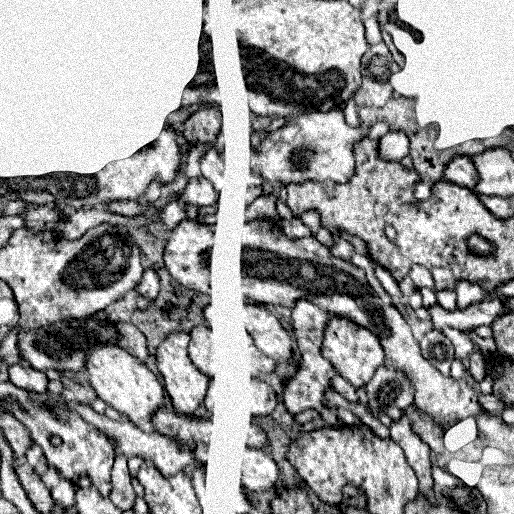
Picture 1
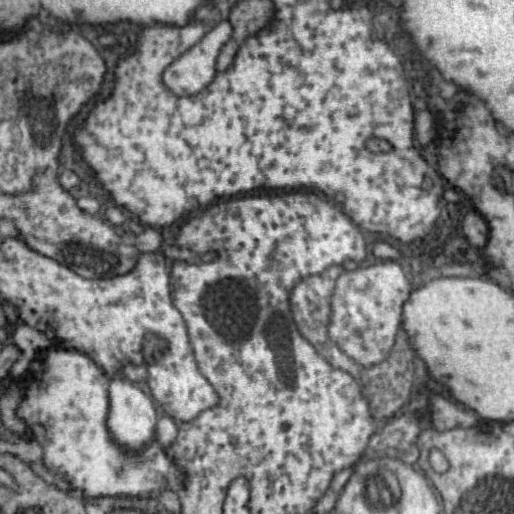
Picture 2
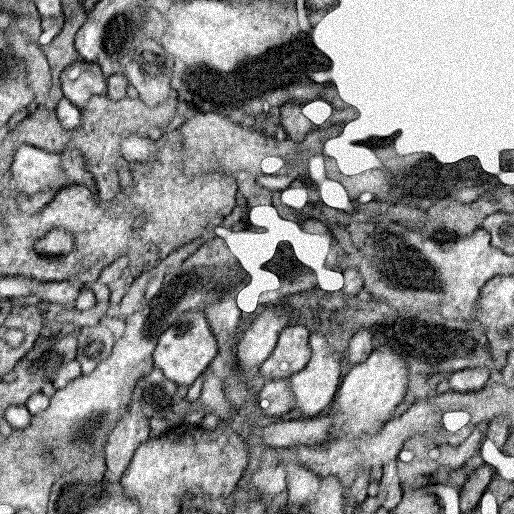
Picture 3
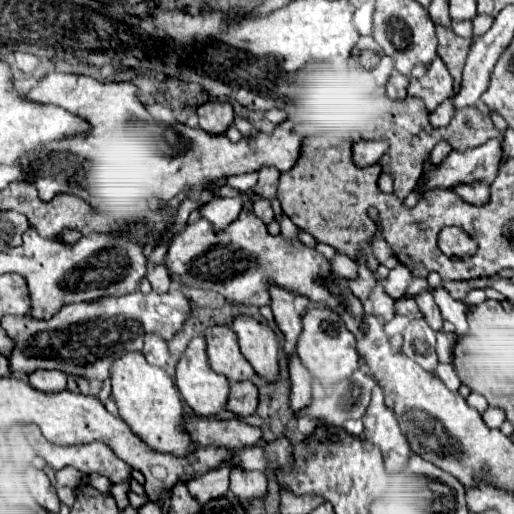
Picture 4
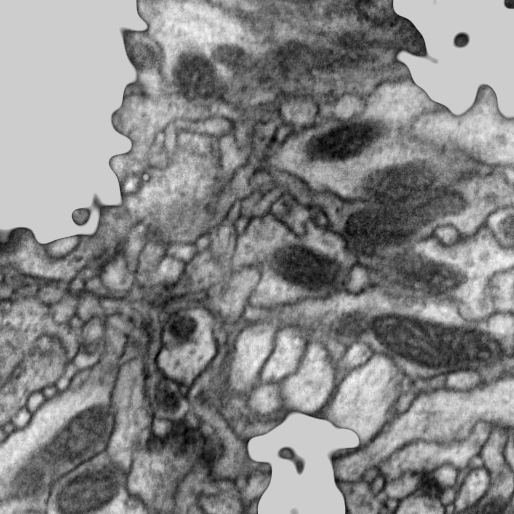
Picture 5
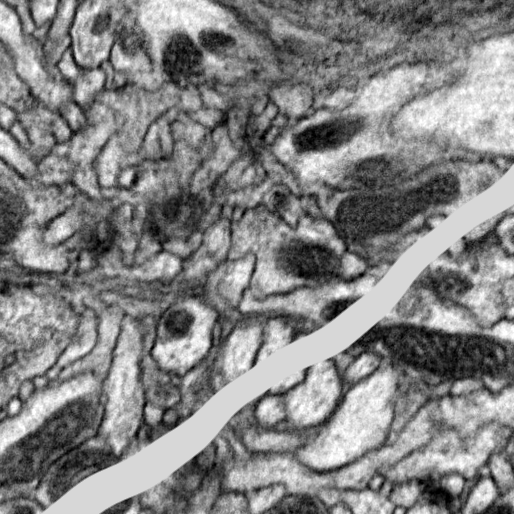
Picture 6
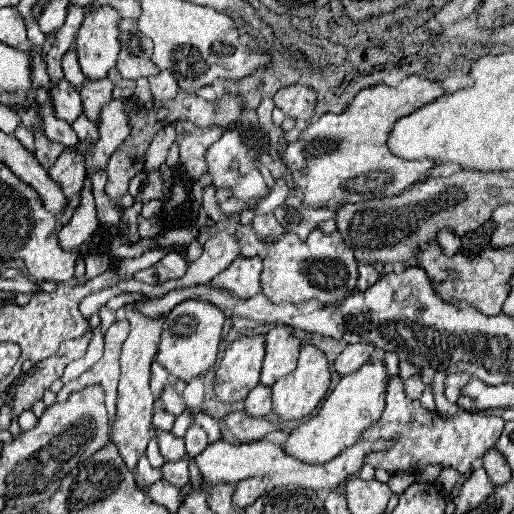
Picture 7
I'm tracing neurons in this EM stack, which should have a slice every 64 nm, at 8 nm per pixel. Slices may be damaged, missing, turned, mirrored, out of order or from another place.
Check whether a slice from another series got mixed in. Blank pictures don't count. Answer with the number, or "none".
2

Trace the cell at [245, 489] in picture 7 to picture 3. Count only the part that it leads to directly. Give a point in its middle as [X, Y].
[268, 479]

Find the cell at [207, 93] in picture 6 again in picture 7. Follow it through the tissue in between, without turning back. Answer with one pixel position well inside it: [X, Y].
[211, 94]

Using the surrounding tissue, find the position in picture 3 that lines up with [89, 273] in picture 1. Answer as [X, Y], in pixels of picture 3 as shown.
[405, 273]

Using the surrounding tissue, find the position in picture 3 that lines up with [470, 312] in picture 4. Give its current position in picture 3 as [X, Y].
[43, 312]

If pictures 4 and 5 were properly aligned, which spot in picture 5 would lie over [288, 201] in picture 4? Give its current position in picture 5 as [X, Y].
[225, 201]

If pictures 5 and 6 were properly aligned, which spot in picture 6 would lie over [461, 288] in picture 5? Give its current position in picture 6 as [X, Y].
[466, 295]

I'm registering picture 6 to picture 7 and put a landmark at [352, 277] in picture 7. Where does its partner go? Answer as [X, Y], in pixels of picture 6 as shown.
[342, 264]

